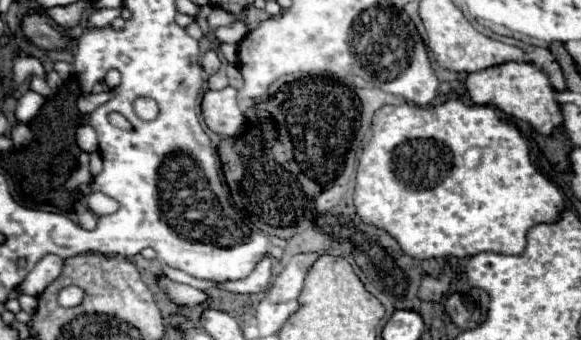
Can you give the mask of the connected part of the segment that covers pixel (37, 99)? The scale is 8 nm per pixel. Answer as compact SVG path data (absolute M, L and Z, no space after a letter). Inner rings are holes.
M28 91L24 93L20 99L18 99L18 105L16 105L16 121L20 125L28 125L30 119L38 113L38 109L46 103L44 97L40 97L38 93L34 91Z

